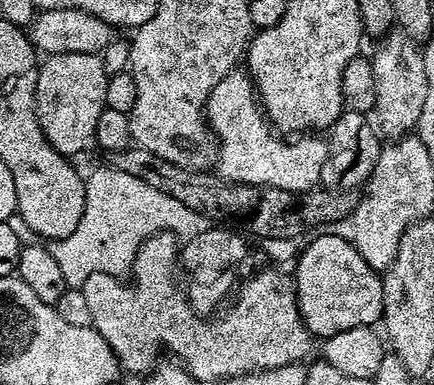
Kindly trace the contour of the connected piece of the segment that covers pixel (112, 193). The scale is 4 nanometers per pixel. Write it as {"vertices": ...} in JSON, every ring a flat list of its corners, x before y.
{"vertices":[[100,166,95,172,95,185,92,183,87,189,87,202,77,230,62,242,51,242,46,247,49,254,57,258,68,289,79,290,96,273,122,277,122,272,134,265,140,248,152,236,187,232,188,237,193,237,201,235,208,227,209,221,189,210,189,206,181,206,177,198,153,190,153,186,141,182,141,178]]}

